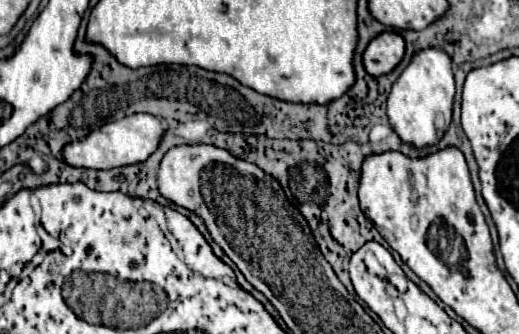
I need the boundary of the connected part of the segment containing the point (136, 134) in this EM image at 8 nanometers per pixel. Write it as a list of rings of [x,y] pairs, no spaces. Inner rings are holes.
[[[134,113],[120,121],[106,123],[104,127],[90,133],[86,139],[68,143],[62,151],[62,159],[72,167],[88,167],[88,169],[114,169],[124,165],[134,165],[146,161],[156,149],[164,135],[162,119],[150,113]]]

